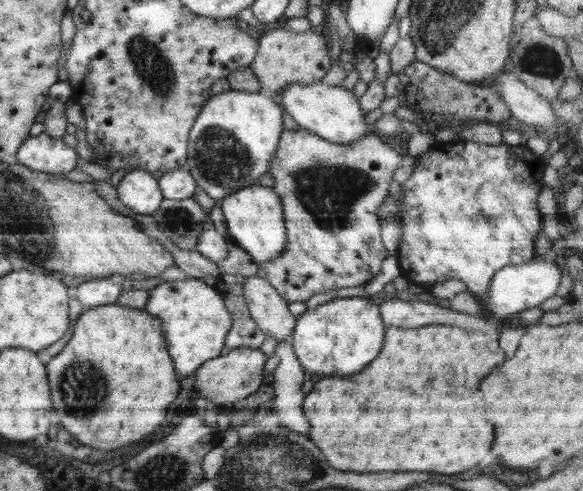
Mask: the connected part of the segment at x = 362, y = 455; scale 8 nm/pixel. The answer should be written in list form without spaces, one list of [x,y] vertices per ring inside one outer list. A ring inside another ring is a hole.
[[[491,321],[482,328],[490,328],[490,332],[462,330],[446,324],[422,328],[390,326],[378,358],[370,362],[366,370],[346,378],[332,376],[316,382],[314,390],[304,398],[304,416],[310,422],[310,438],[324,452],[328,464],[342,472],[380,472],[384,468],[396,468],[394,472],[456,474],[474,468],[494,440],[494,428],[486,422],[486,406],[482,406],[478,384],[504,362],[504,352],[498,346]],[[416,428],[422,432],[422,438],[400,438],[402,432]]]

